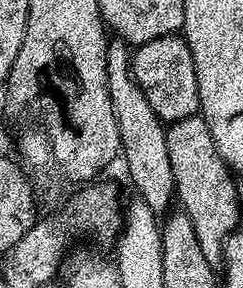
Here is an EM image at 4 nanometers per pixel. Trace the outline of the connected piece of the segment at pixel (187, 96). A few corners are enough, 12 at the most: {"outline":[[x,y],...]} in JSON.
{"outline":[[180,33],[136,47],[131,73],[162,123],[200,111]]}

